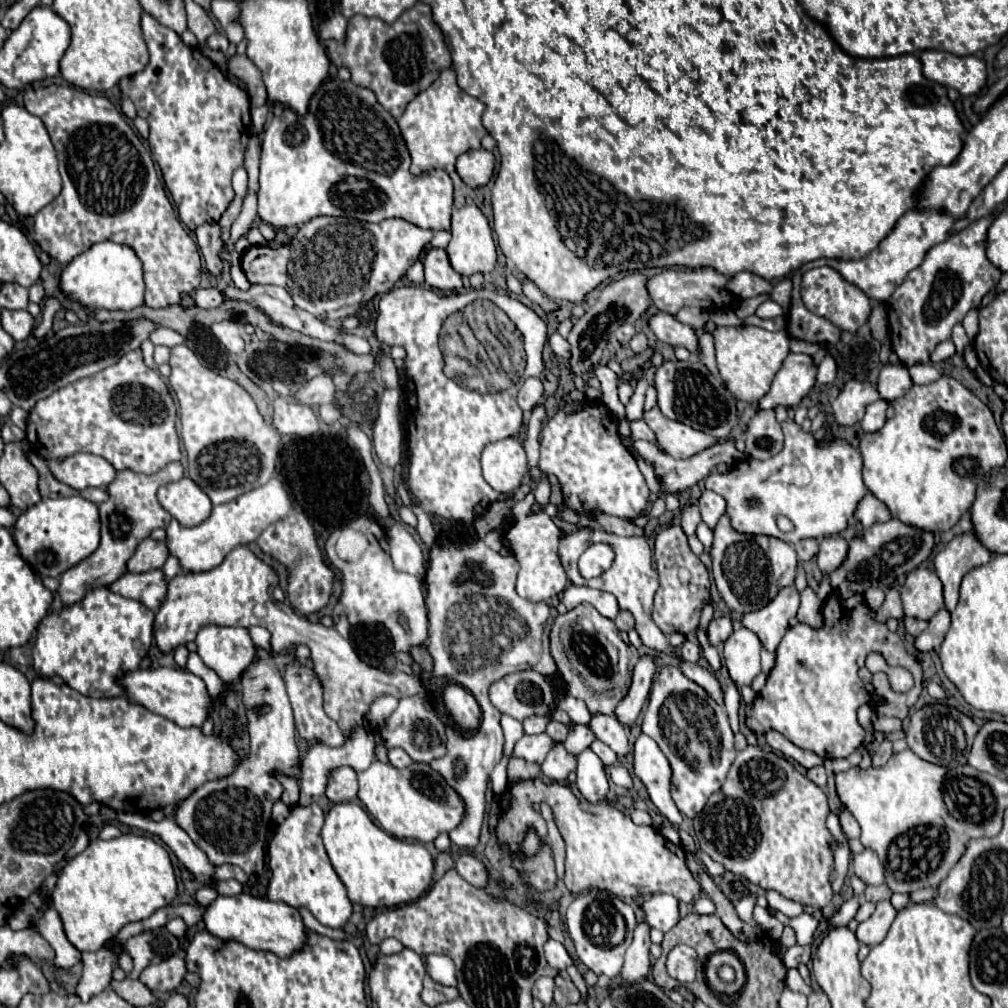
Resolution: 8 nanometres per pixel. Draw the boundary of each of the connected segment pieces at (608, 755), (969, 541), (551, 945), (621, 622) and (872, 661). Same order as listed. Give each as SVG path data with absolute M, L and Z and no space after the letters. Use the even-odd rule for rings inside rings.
M595 740L591 744L590 748L595 754L598 755L603 763L608 766L613 765L617 761L616 753L599 740Z
M973 534L955 536L937 556L935 572L943 582L945 610L955 610L959 600L959 586L967 572L973 568L985 566L991 560L991 554L975 540Z
M549 940L549 942L545 944L545 958L547 958L549 966L555 968L555 970L559 970L559 972L563 972L563 970L567 970L569 966L573 966L573 960L571 960L571 956L567 954L565 946L563 946L561 942L555 942L555 940Z
M621 610L613 622L615 622L615 626L617 626L619 630L623 630L623 632L629 632L629 630L633 628L633 624L635 624L631 612L627 612L627 610Z
M871 652L869 656L867 656L867 660L865 660L865 666L869 668L869 672L881 672L881 670L887 670L889 666L887 666L887 662L885 662L885 658L879 654L879 652Z

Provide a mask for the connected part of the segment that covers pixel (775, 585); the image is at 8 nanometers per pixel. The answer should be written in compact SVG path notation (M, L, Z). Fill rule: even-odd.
M723 516L715 528L715 540L711 548L715 584L729 606L729 610L745 614L767 606L779 592L779 588L791 586L797 572L795 548L773 536L747 536L729 526L729 518Z

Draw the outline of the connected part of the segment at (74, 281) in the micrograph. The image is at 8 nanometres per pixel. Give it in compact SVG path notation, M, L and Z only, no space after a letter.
M115 242L93 244L87 252L75 256L59 276L59 292L91 310L133 310L143 304L143 290L141 260L131 248Z

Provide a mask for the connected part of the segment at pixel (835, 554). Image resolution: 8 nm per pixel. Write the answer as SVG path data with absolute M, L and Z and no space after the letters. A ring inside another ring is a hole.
M839 534L825 536L819 542L817 564L819 564L821 572L831 572L831 568L835 568L835 564L839 564L839 560L843 560L843 556L847 556L847 540L841 538Z

